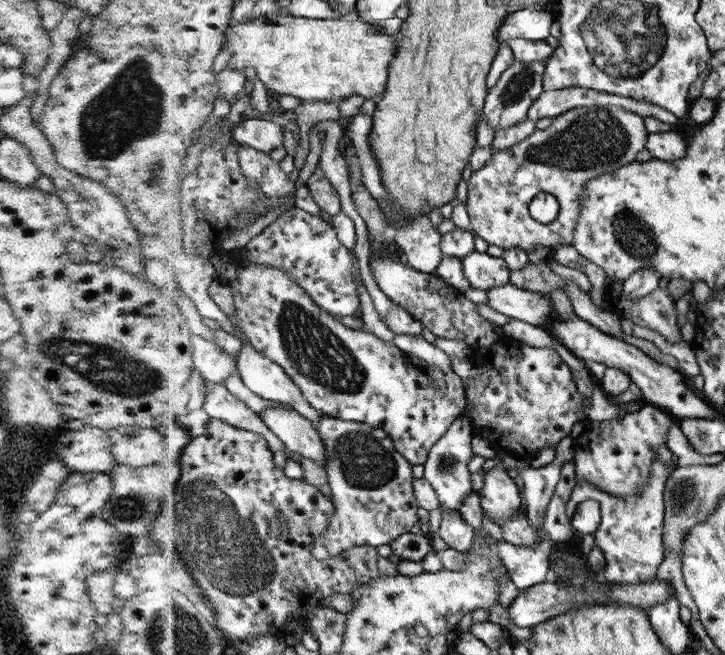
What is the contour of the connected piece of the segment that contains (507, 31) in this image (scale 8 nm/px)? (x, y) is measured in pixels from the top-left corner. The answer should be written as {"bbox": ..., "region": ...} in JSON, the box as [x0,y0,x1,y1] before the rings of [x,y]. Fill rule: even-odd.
{"bbox":[499,7,556,42],"region":[[[542,7],[519,9],[504,19],[499,28],[499,42],[507,42],[510,38],[546,40],[550,36],[550,26],[555,18],[556,15]]]}

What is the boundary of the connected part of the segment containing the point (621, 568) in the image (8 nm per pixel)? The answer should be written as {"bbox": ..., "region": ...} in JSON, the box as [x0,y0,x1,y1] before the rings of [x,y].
{"bbox":[566,458,671,584],"region":[[[660,458],[658,459],[653,465],[651,478],[644,490],[636,496],[614,496],[610,492],[596,488],[590,482],[578,484],[577,481],[570,494],[570,500],[566,504],[566,516],[570,519],[576,514],[580,502],[596,500],[600,503],[600,526],[595,530],[594,546],[598,545],[600,552],[604,553],[606,564],[601,578],[607,582],[639,584],[656,580],[656,570],[662,564],[666,550],[663,532],[666,505],[663,492],[666,490],[666,482],[671,471]]]}

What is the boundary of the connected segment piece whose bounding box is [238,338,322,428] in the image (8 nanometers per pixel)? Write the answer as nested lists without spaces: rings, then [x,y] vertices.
[[[250,338],[244,340],[239,358],[239,369],[242,373],[244,382],[261,397],[267,398],[268,400],[274,400],[274,402],[282,402],[288,407],[292,407],[300,411],[304,416],[314,421],[316,428],[320,428],[322,423],[322,412],[315,406],[312,406],[310,400],[304,394],[304,391],[296,384],[296,381],[288,374],[288,371],[283,366],[280,366],[277,362],[274,362],[268,356],[264,356],[250,341]]]

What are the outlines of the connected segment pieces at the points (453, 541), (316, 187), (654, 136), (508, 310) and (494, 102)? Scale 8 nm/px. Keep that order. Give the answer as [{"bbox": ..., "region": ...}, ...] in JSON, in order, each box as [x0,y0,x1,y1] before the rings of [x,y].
[{"bbox":[434,509,475,552],"region":[[[456,509],[443,510],[440,527],[434,535],[440,537],[448,548],[454,548],[460,552],[468,552],[474,543],[475,528],[462,519]]]},{"bbox":[307,164,342,217],"region":[[[318,164],[316,170],[307,183],[310,193],[316,203],[330,215],[336,217],[342,212],[342,200],[338,194],[338,188],[332,186],[332,182],[328,180],[326,172],[322,170],[321,165]]]},{"bbox":[645,131,688,161],"region":[[[678,131],[648,133],[647,146],[645,147],[655,159],[675,161],[683,159],[688,150],[688,140]]]},{"bbox":[487,283,556,327],"region":[[[512,283],[487,290],[488,306],[508,316],[536,327],[547,327],[556,316],[549,293],[532,292]]]},{"bbox":[484,59,546,132],"region":[[[546,59],[522,62],[515,60],[510,68],[506,69],[498,78],[498,82],[488,91],[484,103],[484,119],[494,127],[494,132],[517,125],[527,117],[532,103],[545,91],[543,89],[544,70]]]}]

